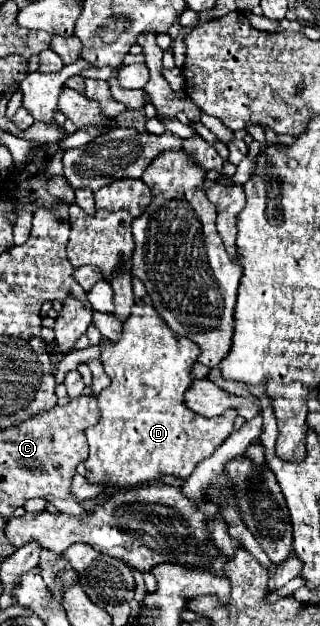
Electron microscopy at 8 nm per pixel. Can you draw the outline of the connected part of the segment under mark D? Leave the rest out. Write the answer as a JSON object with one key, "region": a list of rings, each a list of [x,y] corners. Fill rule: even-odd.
{"region":[[[145,298],[141,304],[131,308],[131,316],[123,324],[123,336],[119,342],[109,342],[101,350],[101,364],[111,378],[111,384],[101,390],[97,396],[99,404],[99,422],[85,430],[89,440],[89,458],[85,460],[87,466],[87,482],[101,486],[105,490],[121,490],[145,484],[149,480],[159,480],[163,476],[175,478],[189,478],[195,466],[209,458],[233,432],[233,422],[237,418],[235,410],[229,410],[215,418],[203,418],[193,414],[183,404],[183,394],[191,384],[189,370],[199,356],[199,348],[189,338],[177,336],[157,314],[153,314],[151,300]]]}

